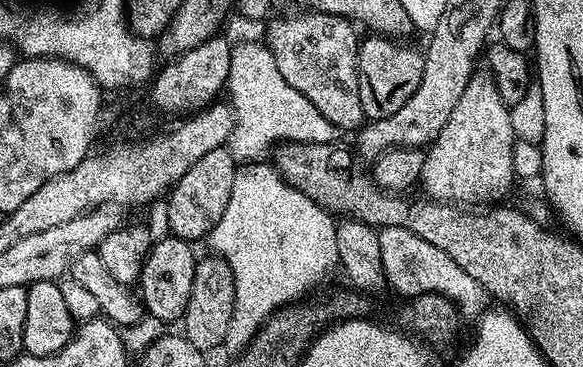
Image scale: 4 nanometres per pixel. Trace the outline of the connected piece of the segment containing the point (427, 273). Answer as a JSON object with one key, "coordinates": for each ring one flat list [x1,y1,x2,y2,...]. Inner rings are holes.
{"coordinates":[[395,226,379,229,378,239,386,285,391,291,394,289,396,293,402,294,403,299,421,294,439,294,454,302,459,315,466,317,467,314,471,320,477,319,487,309,486,289,476,284,476,280,472,280,472,276,468,276,468,272,464,272,464,268,460,268,460,264,456,264,448,252,440,252,436,244,428,244,428,240,420,240,420,236]]}

